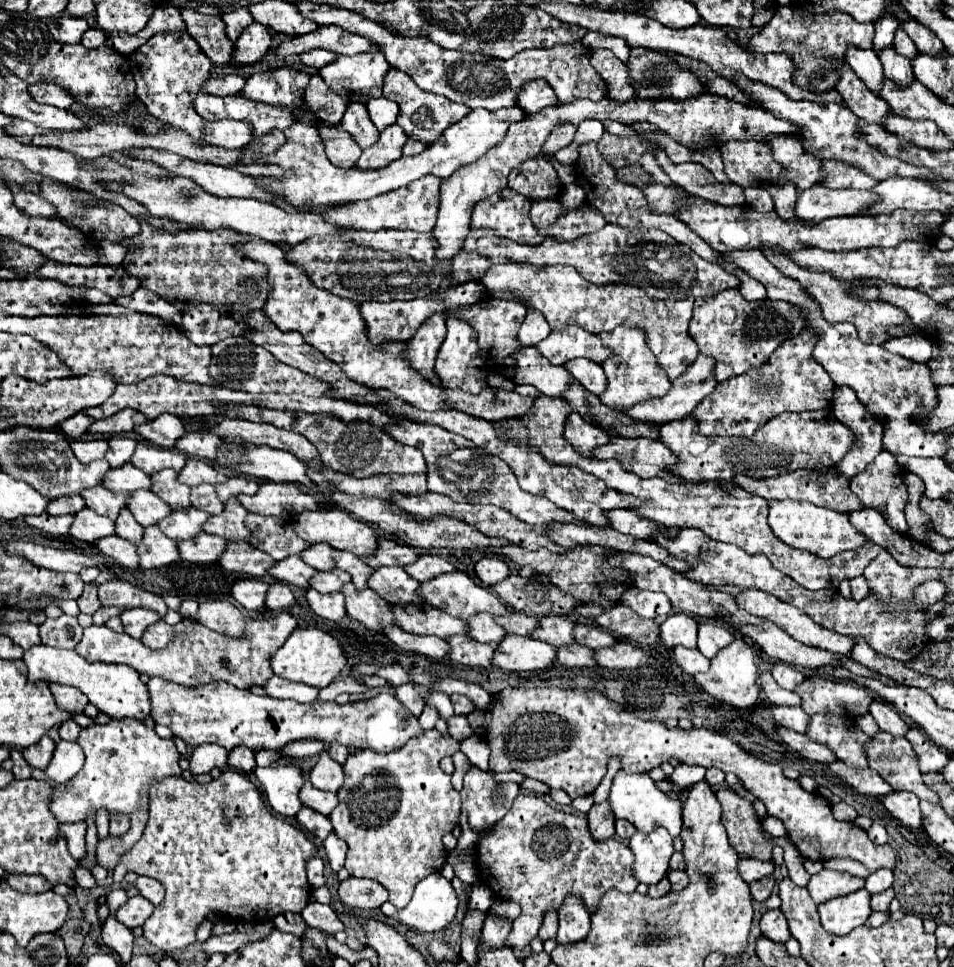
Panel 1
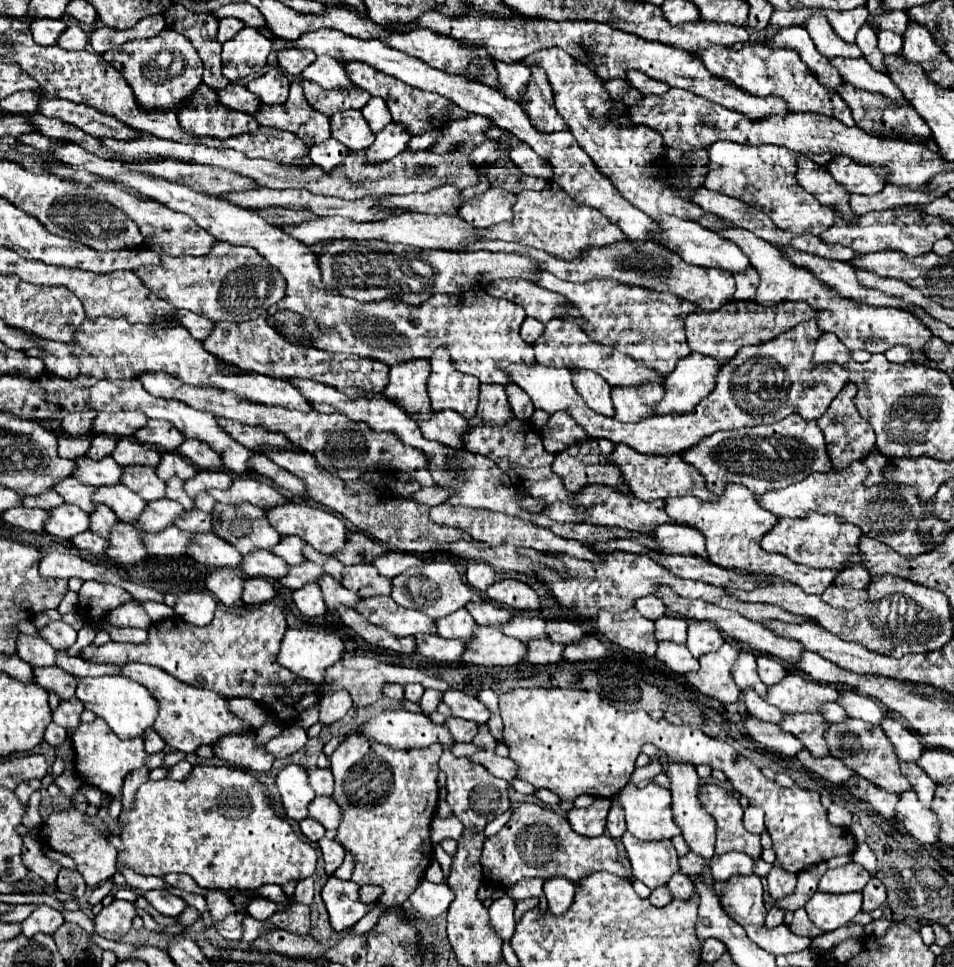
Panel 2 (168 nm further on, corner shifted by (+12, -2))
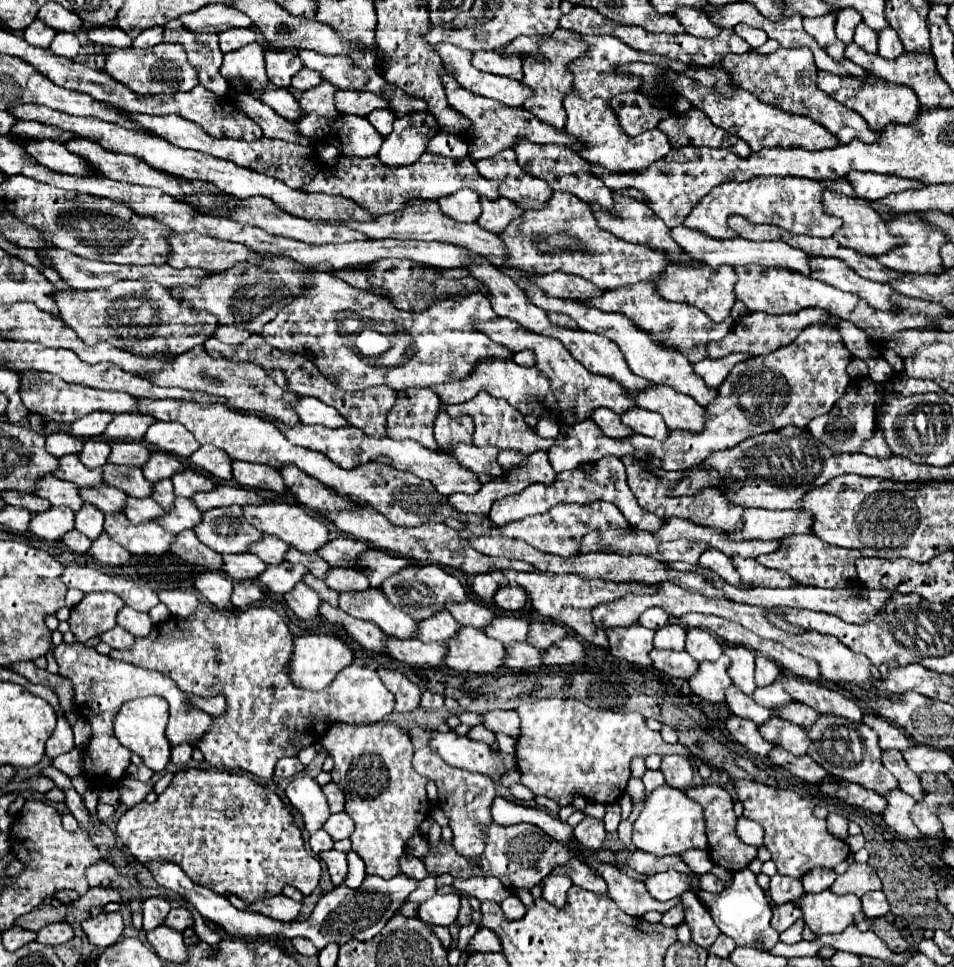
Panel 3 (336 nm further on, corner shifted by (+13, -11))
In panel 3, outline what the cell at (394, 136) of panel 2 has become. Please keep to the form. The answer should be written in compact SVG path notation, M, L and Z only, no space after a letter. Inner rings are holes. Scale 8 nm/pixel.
M413 114L413 118L397 118L393 132L383 140L379 160L385 166L413 164L429 142L439 132L439 126L431 114Z

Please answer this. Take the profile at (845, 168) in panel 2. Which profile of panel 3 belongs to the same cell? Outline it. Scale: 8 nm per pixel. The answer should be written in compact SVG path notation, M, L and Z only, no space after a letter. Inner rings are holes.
M851 170L845 178L853 186L855 196L865 200L865 202L877 202L877 200L885 198L885 194L903 192L903 190L909 190L909 188L923 186L921 182L913 182L911 178L889 176L889 174L873 174L873 172L857 172L857 170Z

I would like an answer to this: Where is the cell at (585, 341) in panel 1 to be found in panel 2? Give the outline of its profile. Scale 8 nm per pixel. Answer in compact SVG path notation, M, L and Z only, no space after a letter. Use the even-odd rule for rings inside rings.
M560 319L550 321L544 333L540 335L540 339L534 343L534 351L536 351L536 361L540 365L552 365L552 367L578 365L580 369L590 369L602 375L612 387L622 387L622 385L662 385L664 387L664 381L666 381L666 377L658 377L658 373L654 373L652 369L646 369L646 365L642 365L640 361L634 361L630 355L598 345L590 337L586 337L586 333L578 329L578 325L572 325L572 321L560 321Z

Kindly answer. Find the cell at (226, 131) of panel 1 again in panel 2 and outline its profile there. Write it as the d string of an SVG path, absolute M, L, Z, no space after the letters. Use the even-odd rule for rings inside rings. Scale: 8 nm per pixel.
M208 85L194 89L190 101L186 101L186 105L182 105L180 109L182 127L186 131L198 133L198 137L210 135L210 137L226 139L232 135L252 133L254 129L260 127L252 115L218 105L216 95L218 93Z

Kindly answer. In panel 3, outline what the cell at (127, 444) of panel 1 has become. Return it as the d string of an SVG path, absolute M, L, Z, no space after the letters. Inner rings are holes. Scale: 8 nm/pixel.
M87 440L83 446L83 452L79 454L79 460L87 468L97 468L107 462L109 454L111 454L111 446L105 440Z

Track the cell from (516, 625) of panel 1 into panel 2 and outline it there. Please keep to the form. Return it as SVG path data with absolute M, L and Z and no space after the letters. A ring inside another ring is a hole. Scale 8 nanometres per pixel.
M482 601L482 603L470 603L466 605L468 613L474 617L478 625L490 625L490 627L500 627L510 619L510 611L504 609L502 605Z

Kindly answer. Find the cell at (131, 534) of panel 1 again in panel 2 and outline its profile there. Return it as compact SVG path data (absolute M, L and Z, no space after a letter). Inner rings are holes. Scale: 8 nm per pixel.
M98 503L94 507L94 513L90 513L90 531L98 533L100 537L108 537L112 525L118 523L118 517L114 515L114 511L102 503Z

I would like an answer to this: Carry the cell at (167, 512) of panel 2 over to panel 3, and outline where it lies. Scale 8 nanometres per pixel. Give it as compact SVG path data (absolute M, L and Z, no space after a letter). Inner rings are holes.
M129 498L129 502L125 504L125 516L133 522L133 524L143 524L143 522L153 522L159 516L163 516L165 510L153 500L153 498Z

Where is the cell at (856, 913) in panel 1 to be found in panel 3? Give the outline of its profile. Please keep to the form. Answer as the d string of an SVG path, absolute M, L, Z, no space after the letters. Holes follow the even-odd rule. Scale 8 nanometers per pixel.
M823 890L819 894L807 894L801 900L801 912L803 912L805 924L811 928L813 934L817 934L817 936L839 934L839 932L843 932L847 926L851 926L859 918L859 914L861 914L861 900L855 894L837 896L831 890Z

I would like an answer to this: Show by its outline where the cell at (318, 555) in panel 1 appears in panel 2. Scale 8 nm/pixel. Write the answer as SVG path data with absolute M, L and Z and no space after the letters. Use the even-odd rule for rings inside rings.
M286 535L286 537L282 537L282 541L272 549L272 553L278 555L278 557L282 557L288 565L300 565L300 563L304 561L302 547L304 547L304 541L302 541L300 537Z

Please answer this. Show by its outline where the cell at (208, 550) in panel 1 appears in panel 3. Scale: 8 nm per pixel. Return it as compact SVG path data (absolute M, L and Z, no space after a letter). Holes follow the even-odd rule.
M107 514L105 532L117 544L125 546L131 554L137 556L163 556L175 542L175 536L163 530L157 522L145 522L135 526L125 518L125 514Z

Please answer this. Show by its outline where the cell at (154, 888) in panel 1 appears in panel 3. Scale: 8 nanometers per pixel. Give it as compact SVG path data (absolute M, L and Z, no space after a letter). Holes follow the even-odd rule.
M171 908L171 912L165 918L165 926L183 932L185 928L193 926L193 918L191 918L191 914L189 914L187 908Z

